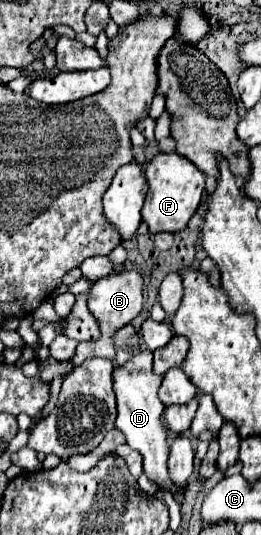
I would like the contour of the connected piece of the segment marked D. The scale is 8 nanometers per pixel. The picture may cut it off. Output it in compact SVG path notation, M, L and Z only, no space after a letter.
M140 351L138 355L134 355L134 359L130 359L130 363L126 363L124 367L118 367L114 371L114 393L116 393L116 409L118 409L116 427L126 435L126 443L132 449L140 451L140 455L144 457L144 473L156 485L156 489L168 491L174 497L174 501L182 505L186 487L176 485L168 477L166 461L168 461L170 449L168 449L168 429L164 427L164 421L162 421L164 403L158 399L160 383L162 383L162 377L154 375L152 353L148 351Z

